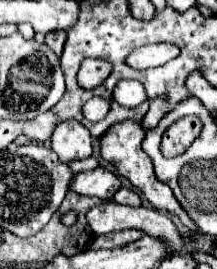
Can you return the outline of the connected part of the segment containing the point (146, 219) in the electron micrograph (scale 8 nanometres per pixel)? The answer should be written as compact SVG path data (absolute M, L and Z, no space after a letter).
M110 199L92 207L86 213L86 219L92 231L98 235L120 231L120 229L140 229L140 231L146 231L146 235L164 239L172 251L182 251L184 247L176 225L170 221L166 213L158 209L130 207L130 205L122 205Z

